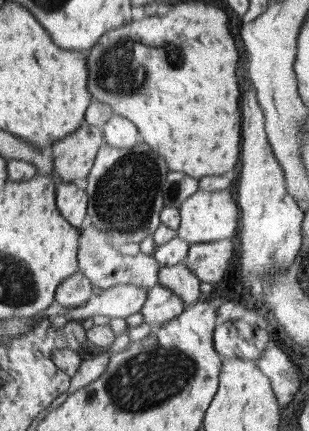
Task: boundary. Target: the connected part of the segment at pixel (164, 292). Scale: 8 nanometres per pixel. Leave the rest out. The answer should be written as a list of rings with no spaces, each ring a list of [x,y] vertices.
[[[158,283],[147,290],[147,299],[140,313],[144,315],[144,323],[157,329],[184,312],[185,307],[185,302],[172,289]]]

